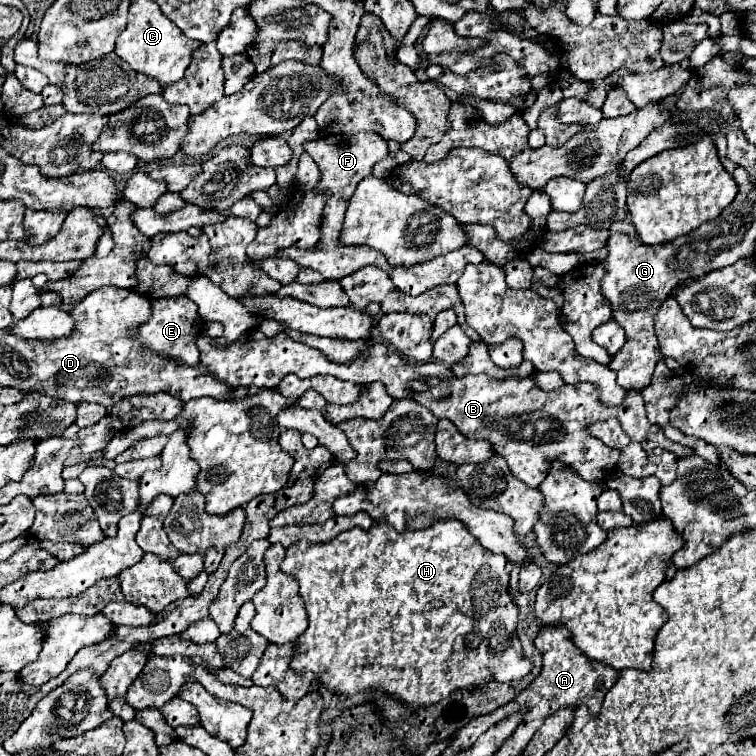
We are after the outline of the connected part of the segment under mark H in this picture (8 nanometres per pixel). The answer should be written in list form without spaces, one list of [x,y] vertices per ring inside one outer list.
[[[442,520],[434,522],[432,526],[424,530],[414,530],[414,532],[396,532],[390,530],[390,526],[382,526],[382,522],[374,522],[370,530],[360,530],[352,528],[342,534],[338,534],[332,542],[310,546],[308,542],[296,542],[288,548],[286,560],[282,562],[282,572],[292,574],[298,580],[300,586],[300,596],[306,602],[306,614],[308,614],[308,628],[300,638],[294,642],[294,656],[290,662],[290,670],[296,674],[300,672],[312,672],[316,676],[316,682],[340,696],[352,696],[364,690],[382,690],[388,696],[404,702],[410,708],[420,708],[420,706],[432,706],[446,698],[454,690],[472,690],[478,686],[486,686],[488,682],[514,682],[522,680],[530,670],[532,664],[530,660],[524,658],[522,646],[516,634],[516,622],[518,622],[518,610],[508,596],[508,574],[504,570],[506,558],[502,554],[492,554],[486,550],[478,538],[470,534],[470,530],[458,522],[458,520]]]

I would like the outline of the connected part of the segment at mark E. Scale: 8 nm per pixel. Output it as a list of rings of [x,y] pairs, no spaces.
[[[176,296],[176,298],[158,298],[152,300],[152,316],[136,328],[136,340],[152,350],[158,356],[166,356],[170,360],[196,366],[200,362],[200,352],[196,348],[194,336],[200,334],[202,328],[202,318],[198,314],[198,306],[186,298],[186,296]]]

